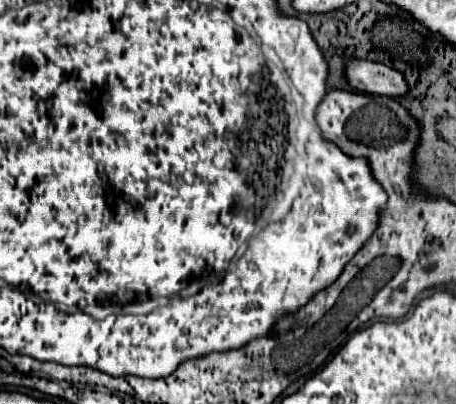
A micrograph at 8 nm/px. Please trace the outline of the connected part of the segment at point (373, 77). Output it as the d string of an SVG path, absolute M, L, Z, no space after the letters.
M347 61L347 81L365 93L389 95L389 97L405 97L409 93L409 85L405 77L381 63L373 61Z

